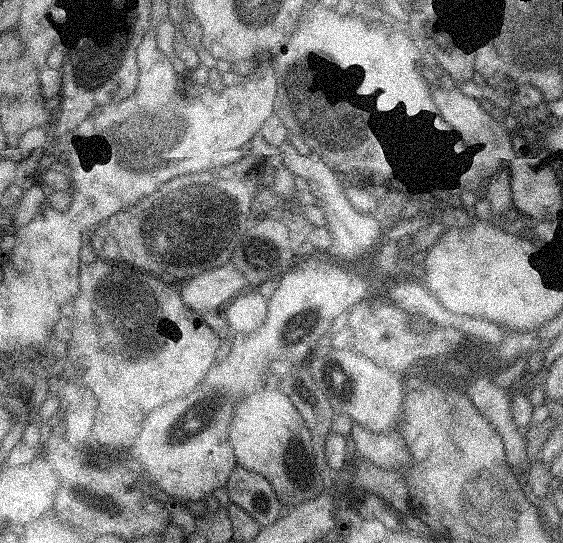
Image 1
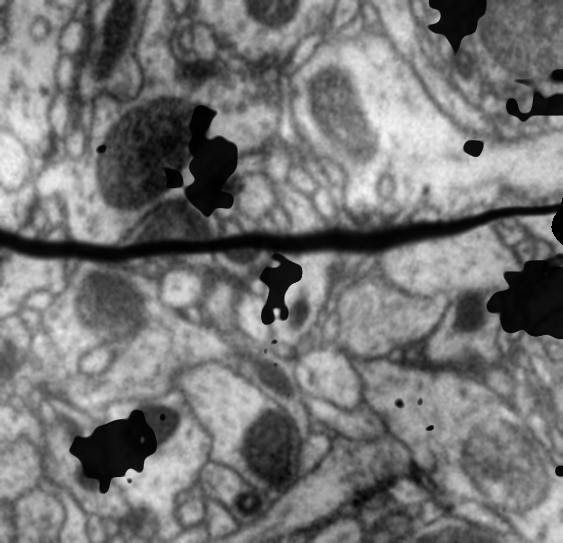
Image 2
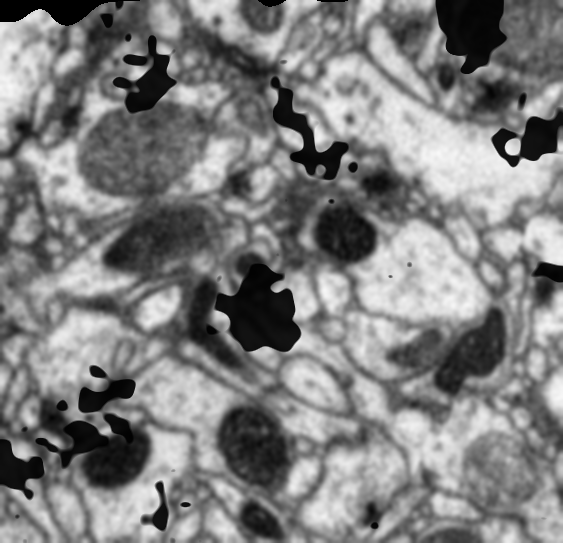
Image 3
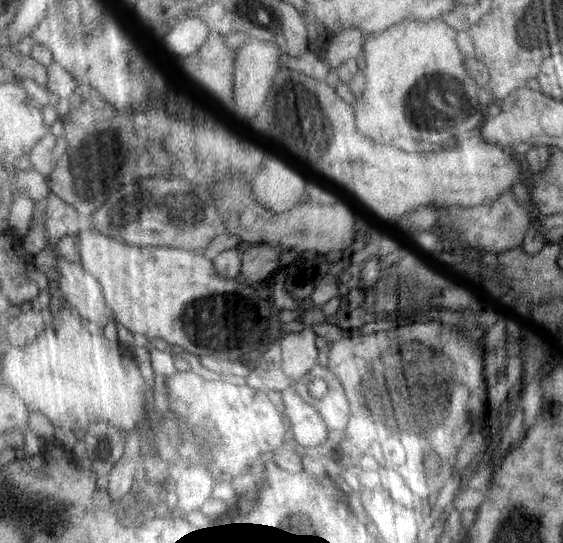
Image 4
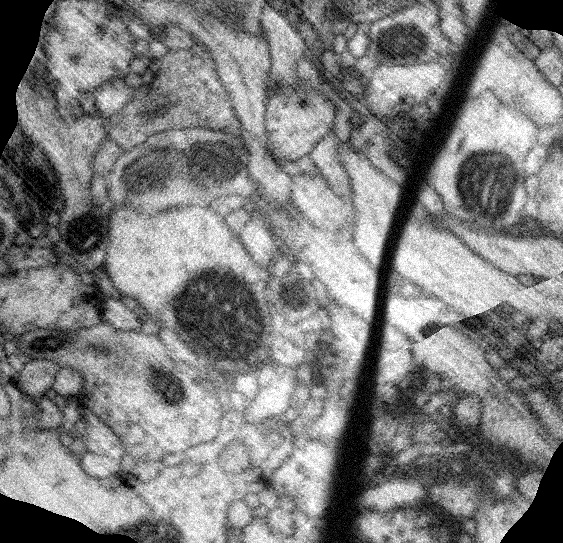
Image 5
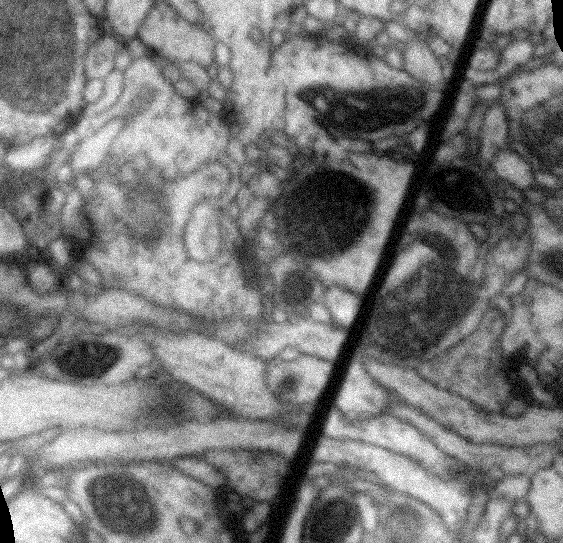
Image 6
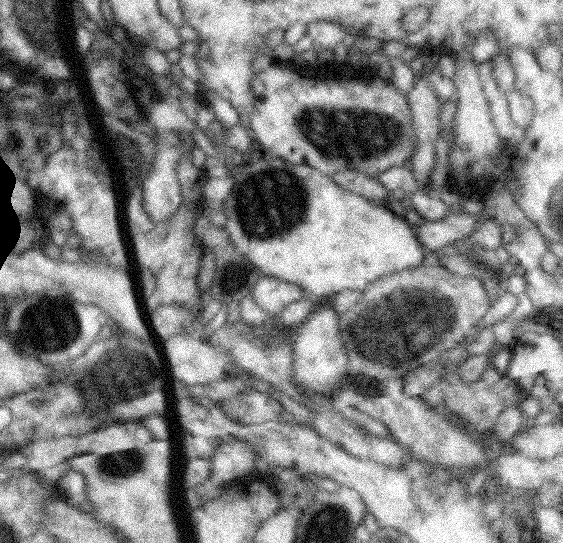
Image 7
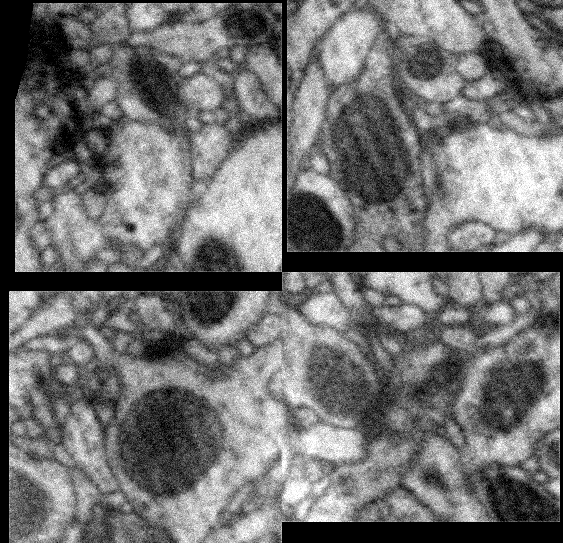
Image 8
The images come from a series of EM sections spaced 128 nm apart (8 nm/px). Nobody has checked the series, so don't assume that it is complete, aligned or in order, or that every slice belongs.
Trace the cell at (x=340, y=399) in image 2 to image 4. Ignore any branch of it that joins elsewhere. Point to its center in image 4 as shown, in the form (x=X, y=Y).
(x=282, y=179)

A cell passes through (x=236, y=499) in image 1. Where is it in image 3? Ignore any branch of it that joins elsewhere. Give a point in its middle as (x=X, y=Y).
(x=267, y=526)

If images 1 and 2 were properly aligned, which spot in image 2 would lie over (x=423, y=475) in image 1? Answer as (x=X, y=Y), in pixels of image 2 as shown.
(x=430, y=449)

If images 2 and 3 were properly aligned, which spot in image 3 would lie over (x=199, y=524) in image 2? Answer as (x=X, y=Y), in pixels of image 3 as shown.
(x=187, y=526)

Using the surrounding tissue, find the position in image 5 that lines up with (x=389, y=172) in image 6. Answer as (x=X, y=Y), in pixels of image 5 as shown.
(x=153, y=296)

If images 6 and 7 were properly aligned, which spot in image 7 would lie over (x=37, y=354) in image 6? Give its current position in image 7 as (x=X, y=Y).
(x=17, y=309)

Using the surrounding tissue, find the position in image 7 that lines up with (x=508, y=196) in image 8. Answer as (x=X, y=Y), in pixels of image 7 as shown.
(x=126, y=500)

